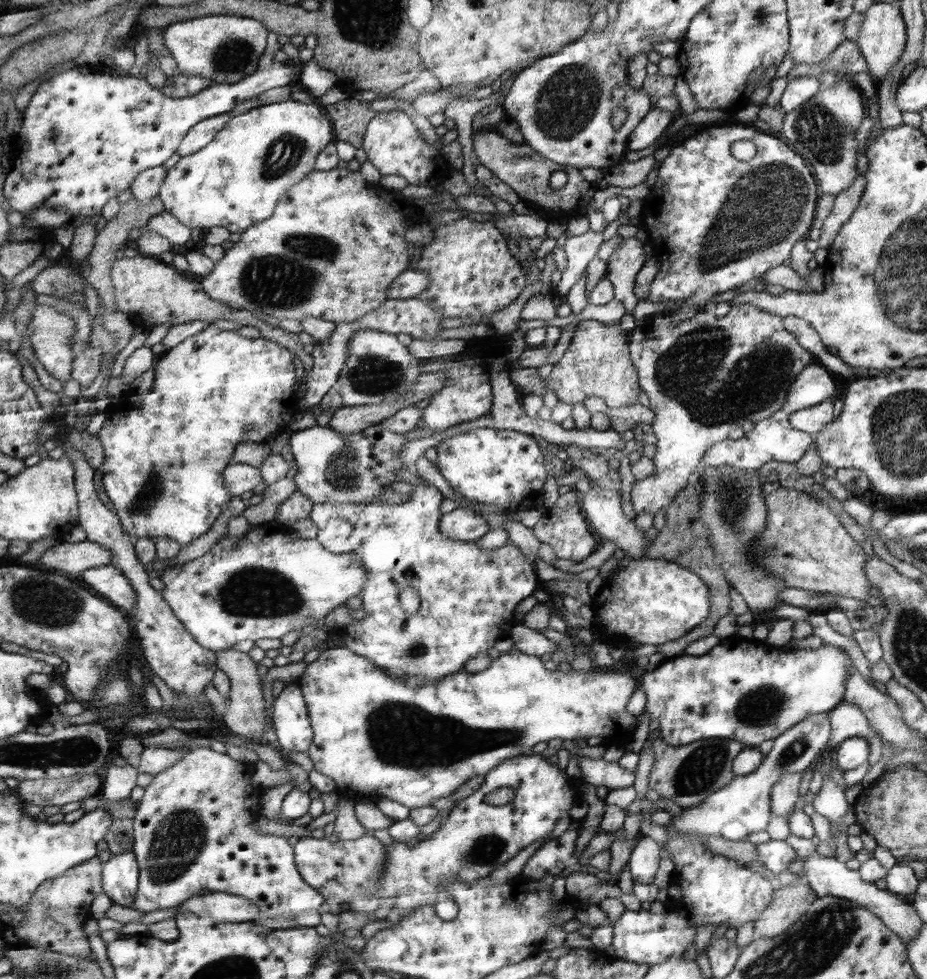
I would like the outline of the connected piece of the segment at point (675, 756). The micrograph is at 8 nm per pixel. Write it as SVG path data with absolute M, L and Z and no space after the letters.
M662 738L650 741L655 755L647 790L648 792L650 790L656 791L660 797L666 798L666 800L672 800L672 802L680 801L682 807L698 805L709 796L717 793L718 790L724 789L729 785L734 780L733 761L736 760L737 754L744 748L741 742L728 738L704 738L682 746L671 745Z

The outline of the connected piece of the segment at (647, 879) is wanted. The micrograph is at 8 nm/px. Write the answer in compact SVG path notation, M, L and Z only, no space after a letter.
M640 835L639 841L632 849L628 868L633 876L634 884L650 884L659 867L661 850L659 842L652 837Z

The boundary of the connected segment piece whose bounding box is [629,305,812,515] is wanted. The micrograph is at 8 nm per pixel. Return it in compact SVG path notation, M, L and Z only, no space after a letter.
M742 305L740 307L732 307L726 316L718 317L712 310L700 312L694 318L686 318L686 320L672 320L668 316L662 314L652 314L644 318L630 333L630 350L631 358L639 370L639 377L641 378L641 385L649 396L651 403L650 408L655 414L654 422L651 422L653 433L657 436L656 439L656 453L652 459L656 466L656 473L650 477L637 480L634 483L630 492L630 502L633 509L639 515L643 512L657 513L661 508L666 508L672 501L678 491L681 491L686 485L690 483L693 475L696 473L694 468L700 464L700 460L709 451L709 449L717 443L728 441L728 434L734 428L747 427L755 424L758 421L765 420L773 416L777 410L782 408L788 397L789 389L797 376L812 363L812 353L805 348L802 348L801 343L798 342L797 335L791 332L784 325L784 318L780 315L770 314L768 311L761 310L761 308Z

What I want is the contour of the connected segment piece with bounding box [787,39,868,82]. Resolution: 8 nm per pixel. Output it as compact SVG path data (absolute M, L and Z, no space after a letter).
M846 39L832 54L816 64L794 65L787 74L787 82L796 76L816 77L822 72L835 70L839 75L853 75L868 72L867 63L862 58L855 41Z

